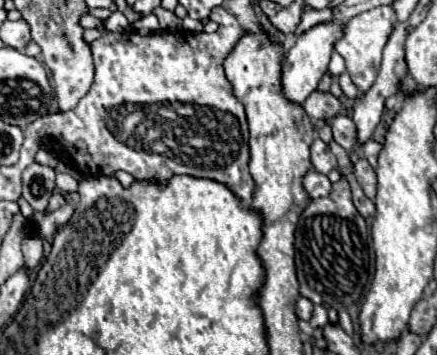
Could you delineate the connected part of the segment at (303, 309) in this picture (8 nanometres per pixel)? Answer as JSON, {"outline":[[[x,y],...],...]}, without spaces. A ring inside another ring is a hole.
{"outline":[[[300,296],[300,298],[296,300],[296,316],[298,316],[298,318],[308,320],[310,314],[312,314],[312,308],[314,308],[314,304],[312,304],[308,298]]]}

